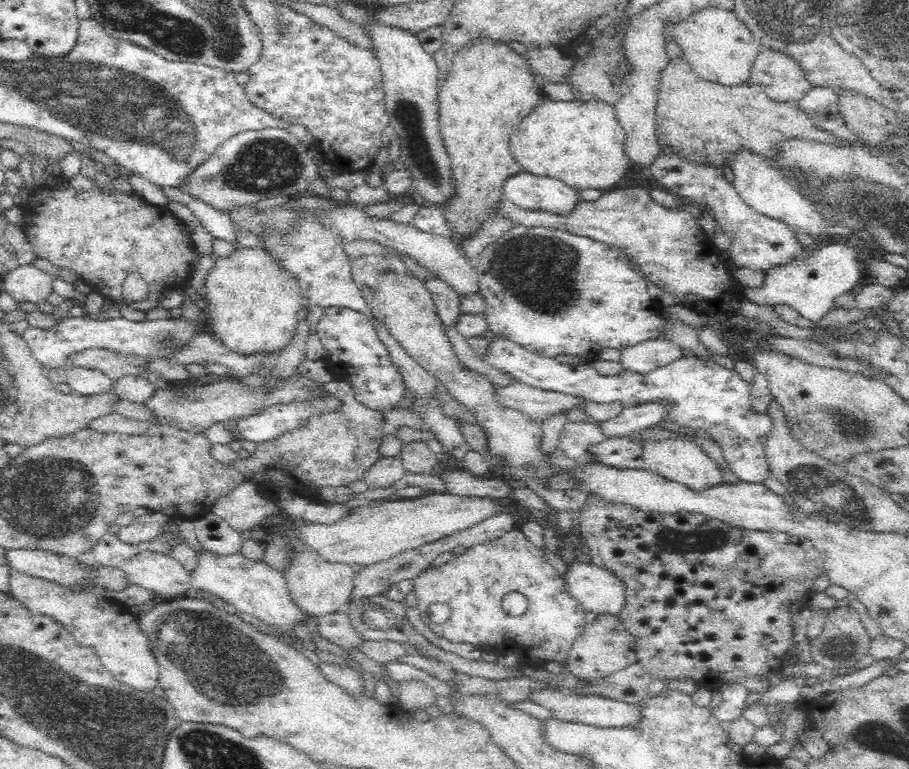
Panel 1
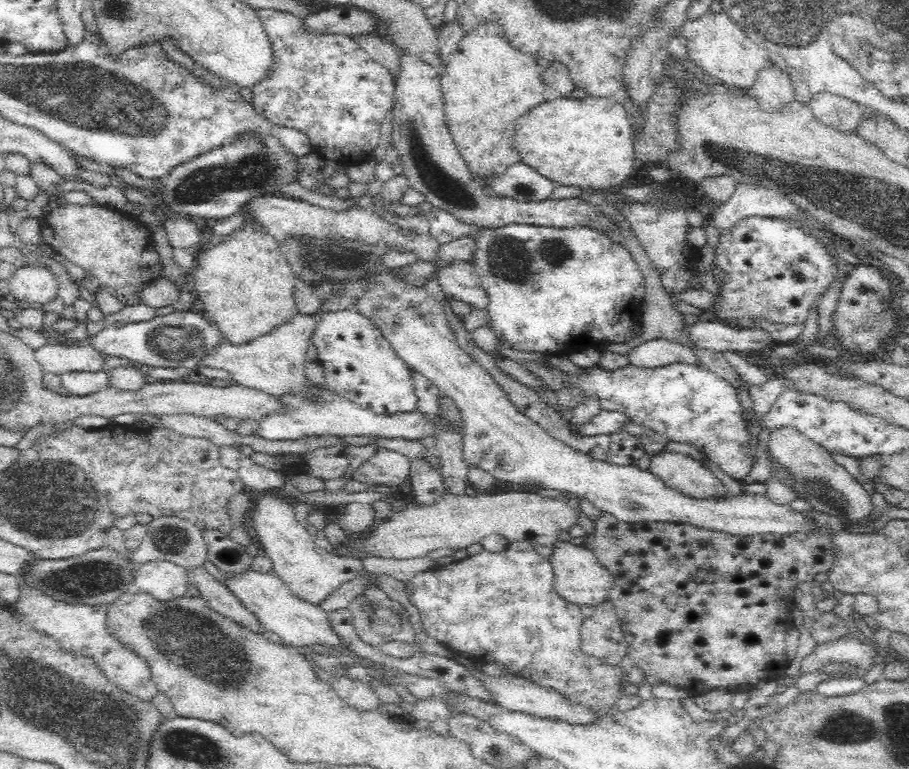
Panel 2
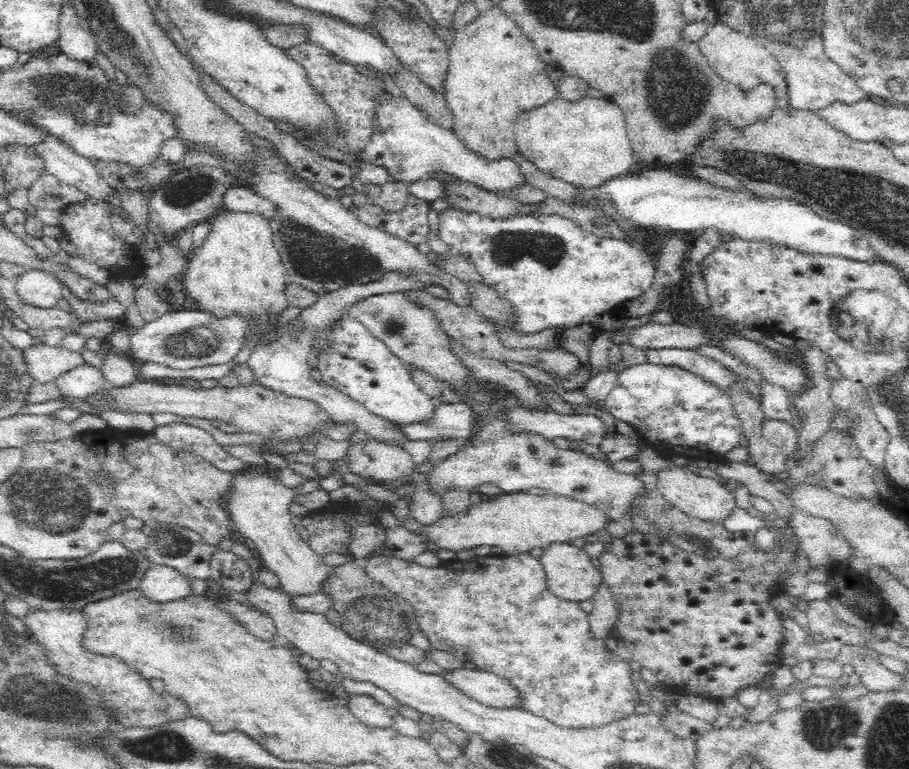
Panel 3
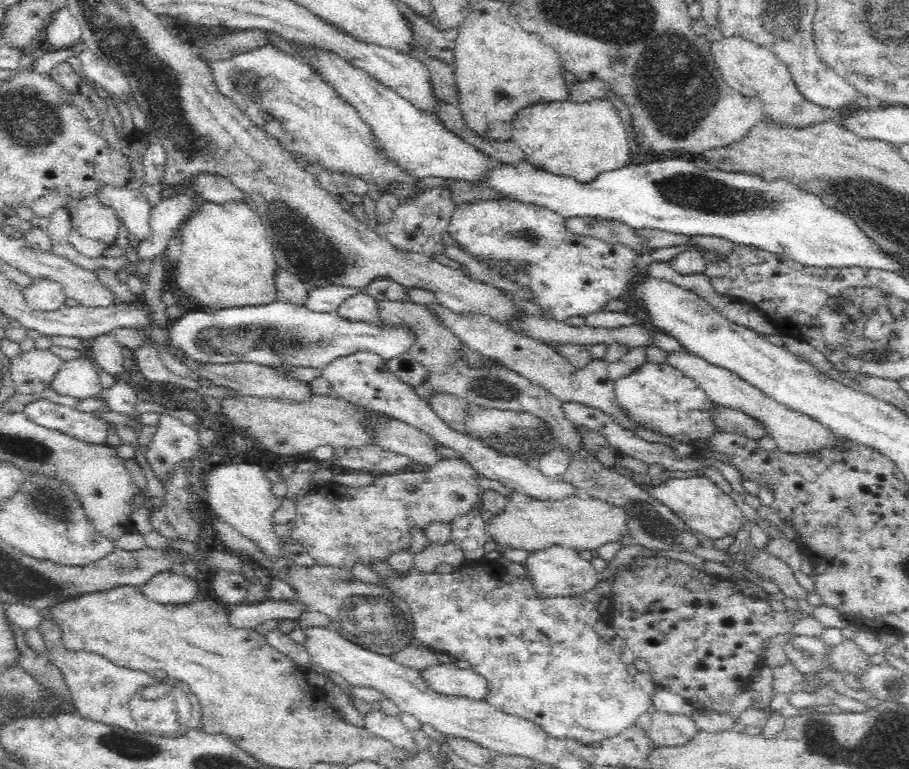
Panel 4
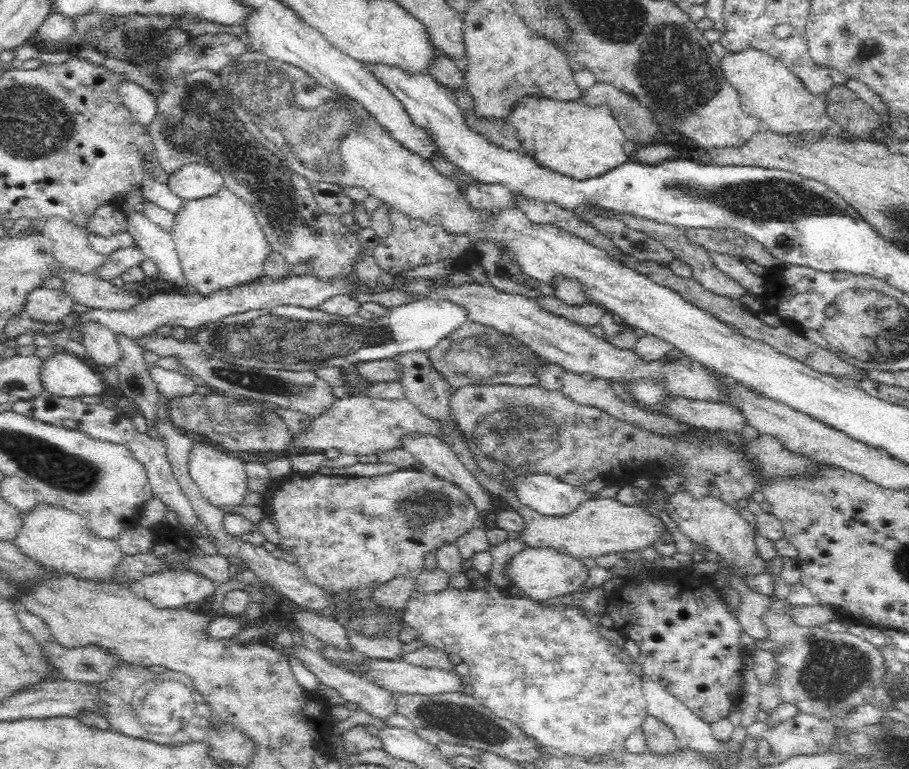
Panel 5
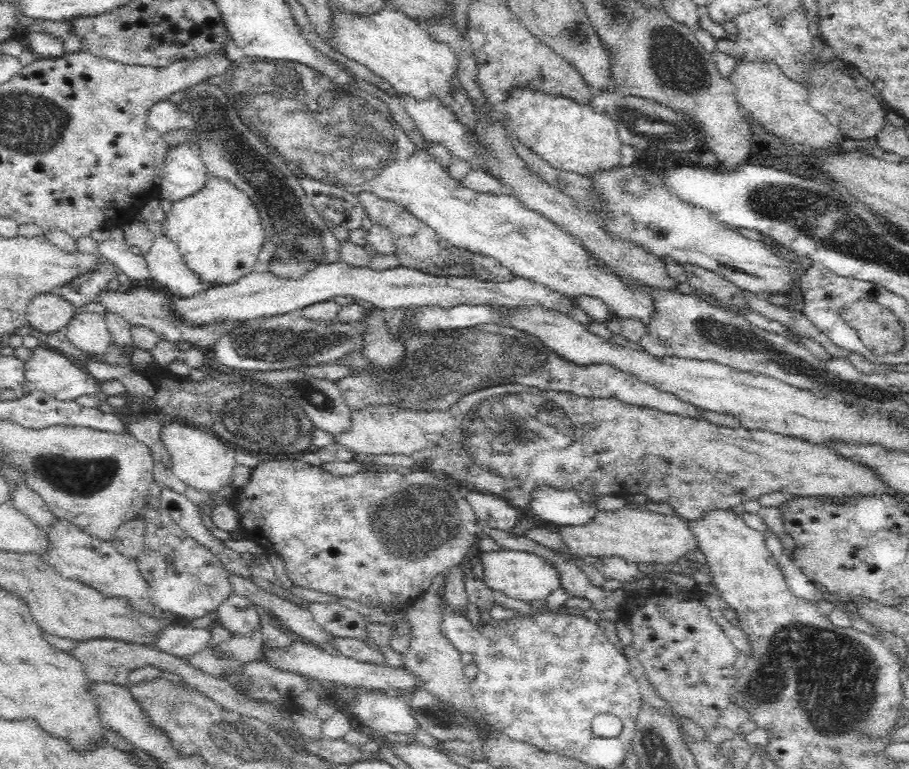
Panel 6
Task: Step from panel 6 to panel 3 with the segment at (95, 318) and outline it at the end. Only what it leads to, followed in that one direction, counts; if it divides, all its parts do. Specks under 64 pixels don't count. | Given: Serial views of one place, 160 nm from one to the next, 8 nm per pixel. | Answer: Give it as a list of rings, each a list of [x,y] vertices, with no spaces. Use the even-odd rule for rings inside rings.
[[[116,350],[103,356],[101,371],[108,387],[127,387],[138,380],[135,363]]]

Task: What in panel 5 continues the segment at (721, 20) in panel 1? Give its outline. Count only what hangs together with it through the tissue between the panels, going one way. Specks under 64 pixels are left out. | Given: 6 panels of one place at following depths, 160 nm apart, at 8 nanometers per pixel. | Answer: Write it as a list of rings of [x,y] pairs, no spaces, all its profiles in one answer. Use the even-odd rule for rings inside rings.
[[[748,47],[739,51],[727,51],[724,58],[720,59],[720,66],[726,80],[737,90],[740,102],[745,113],[750,117],[760,120],[762,127],[775,133],[785,135],[800,135],[808,133],[823,133],[836,121],[828,115],[825,98],[812,96],[799,78],[790,71],[789,67],[780,62],[780,59],[754,47]]]

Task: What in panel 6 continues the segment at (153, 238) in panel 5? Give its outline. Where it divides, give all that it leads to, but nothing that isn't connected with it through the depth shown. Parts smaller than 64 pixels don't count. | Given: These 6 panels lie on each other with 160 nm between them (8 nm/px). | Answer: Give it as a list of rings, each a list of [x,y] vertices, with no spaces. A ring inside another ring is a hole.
[[[154,235],[150,250],[142,255],[147,262],[149,276],[174,297],[191,298],[212,287],[186,268],[177,245],[168,235]]]

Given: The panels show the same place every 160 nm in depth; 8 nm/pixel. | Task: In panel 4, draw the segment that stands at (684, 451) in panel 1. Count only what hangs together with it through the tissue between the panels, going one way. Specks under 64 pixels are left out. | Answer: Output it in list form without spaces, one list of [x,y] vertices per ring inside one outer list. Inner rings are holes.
[[[687,477],[665,480],[659,486],[645,485],[648,493],[674,511],[682,520],[686,521],[694,530],[712,538],[719,539],[734,533],[736,536],[738,530],[744,524],[744,515],[738,509],[734,499],[717,486],[712,480],[705,477]]]

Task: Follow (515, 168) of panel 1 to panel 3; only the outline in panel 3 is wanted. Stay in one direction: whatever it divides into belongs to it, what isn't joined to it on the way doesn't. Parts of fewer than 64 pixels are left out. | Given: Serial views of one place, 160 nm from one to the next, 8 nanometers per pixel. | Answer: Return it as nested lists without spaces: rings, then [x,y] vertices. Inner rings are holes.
[[[494,7],[477,16],[454,35],[448,50],[449,67],[443,82],[443,97],[453,118],[450,131],[471,152],[491,162],[514,159],[517,152],[513,128],[519,117],[555,98],[557,91],[546,74],[546,62],[540,60],[532,43],[520,32],[516,23]]]

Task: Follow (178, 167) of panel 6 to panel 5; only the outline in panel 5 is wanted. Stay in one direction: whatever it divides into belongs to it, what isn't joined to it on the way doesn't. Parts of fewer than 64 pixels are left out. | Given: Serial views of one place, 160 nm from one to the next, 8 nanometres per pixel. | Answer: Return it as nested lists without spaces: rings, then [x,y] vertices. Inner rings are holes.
[[[192,163],[172,174],[167,185],[184,202],[216,195],[225,187],[225,181],[209,167]]]

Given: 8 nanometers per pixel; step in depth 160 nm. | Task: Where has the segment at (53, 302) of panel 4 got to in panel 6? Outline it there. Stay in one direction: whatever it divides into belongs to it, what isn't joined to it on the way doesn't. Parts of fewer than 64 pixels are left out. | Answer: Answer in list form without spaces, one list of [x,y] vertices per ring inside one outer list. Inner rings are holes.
[[[56,292],[37,294],[30,300],[25,320],[43,333],[65,329],[79,309]]]

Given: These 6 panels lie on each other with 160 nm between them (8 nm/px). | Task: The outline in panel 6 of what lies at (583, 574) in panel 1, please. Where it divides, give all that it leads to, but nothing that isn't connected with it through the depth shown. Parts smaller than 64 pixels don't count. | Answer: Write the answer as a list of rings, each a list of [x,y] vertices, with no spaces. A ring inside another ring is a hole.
[[[500,550],[500,552],[479,553],[478,559],[483,566],[483,581],[491,590],[502,591],[510,598],[532,602],[546,599],[554,590],[562,587],[562,575],[556,563],[542,555],[521,550]]]

